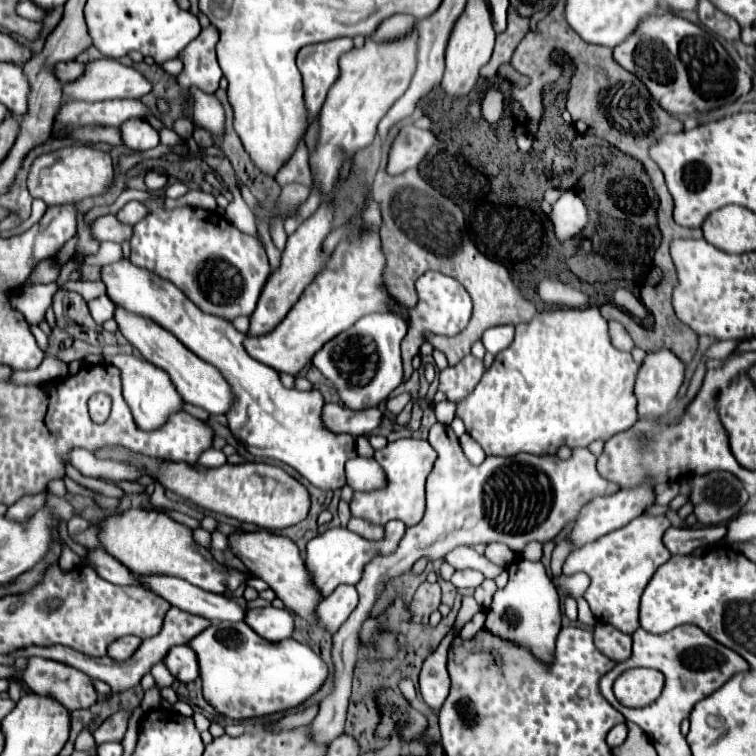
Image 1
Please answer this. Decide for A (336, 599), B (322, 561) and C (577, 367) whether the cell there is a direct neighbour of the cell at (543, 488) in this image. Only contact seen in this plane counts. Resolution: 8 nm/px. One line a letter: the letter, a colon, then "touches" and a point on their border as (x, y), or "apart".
A: touches (351, 611)
B: touches (380, 554)
C: touches (521, 452)

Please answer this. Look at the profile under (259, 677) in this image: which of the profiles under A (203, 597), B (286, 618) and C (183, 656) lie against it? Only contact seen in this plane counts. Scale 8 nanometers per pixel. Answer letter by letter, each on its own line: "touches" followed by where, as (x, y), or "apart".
A: touches (228, 621)
B: touches (263, 637)
C: touches (198, 659)

